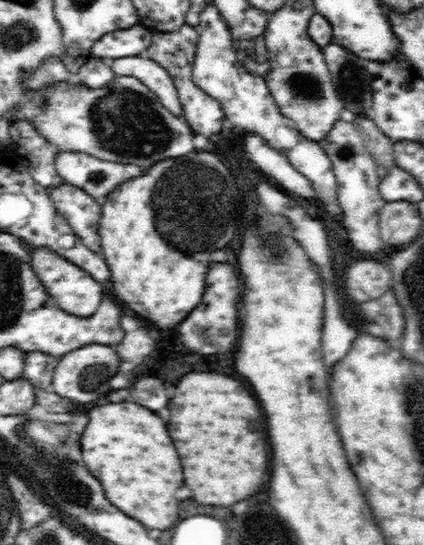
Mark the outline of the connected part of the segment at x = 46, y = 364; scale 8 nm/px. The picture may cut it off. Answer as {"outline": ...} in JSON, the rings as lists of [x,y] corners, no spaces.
{"outline":[[[30,352],[25,357],[21,379],[31,383],[33,389],[45,390],[53,379],[53,371],[59,363],[59,358],[40,352]]]}

